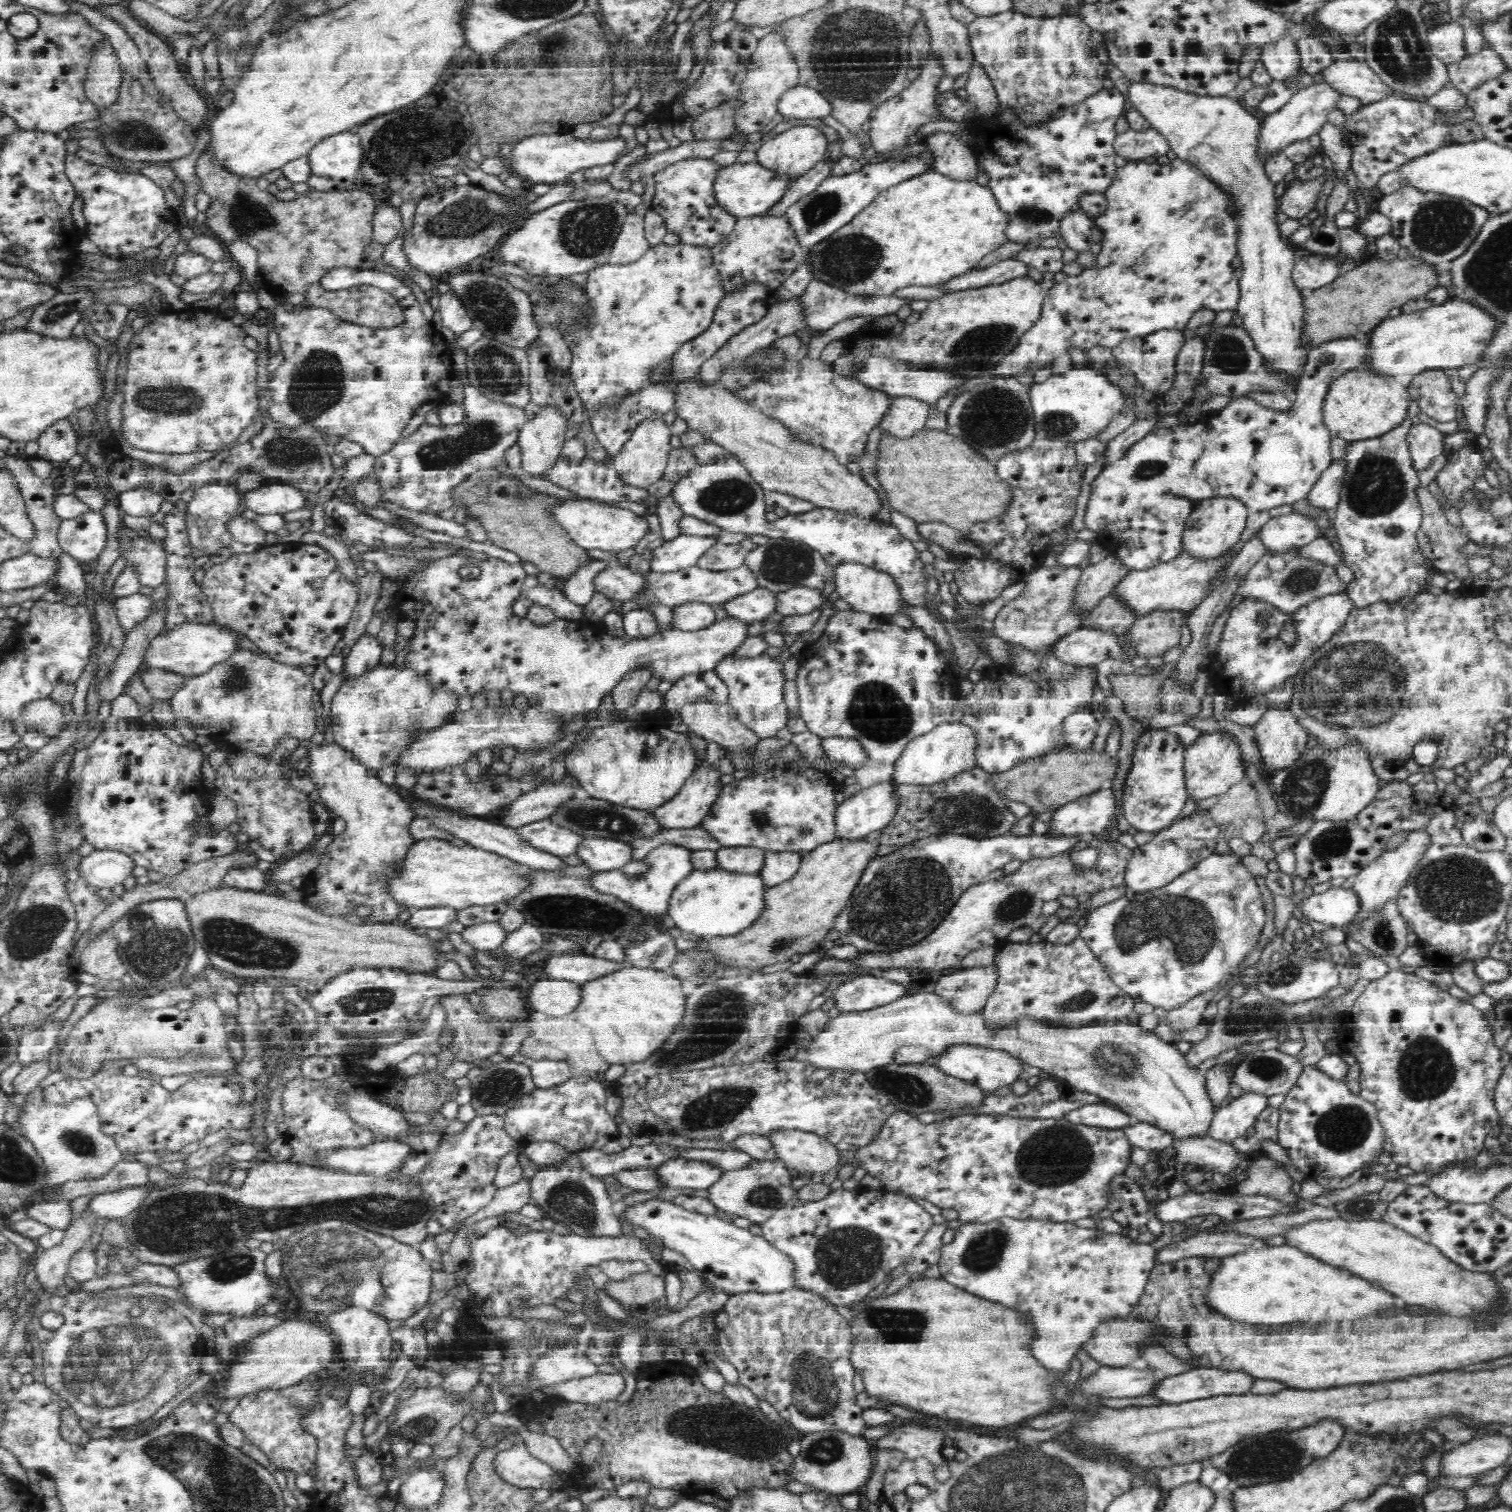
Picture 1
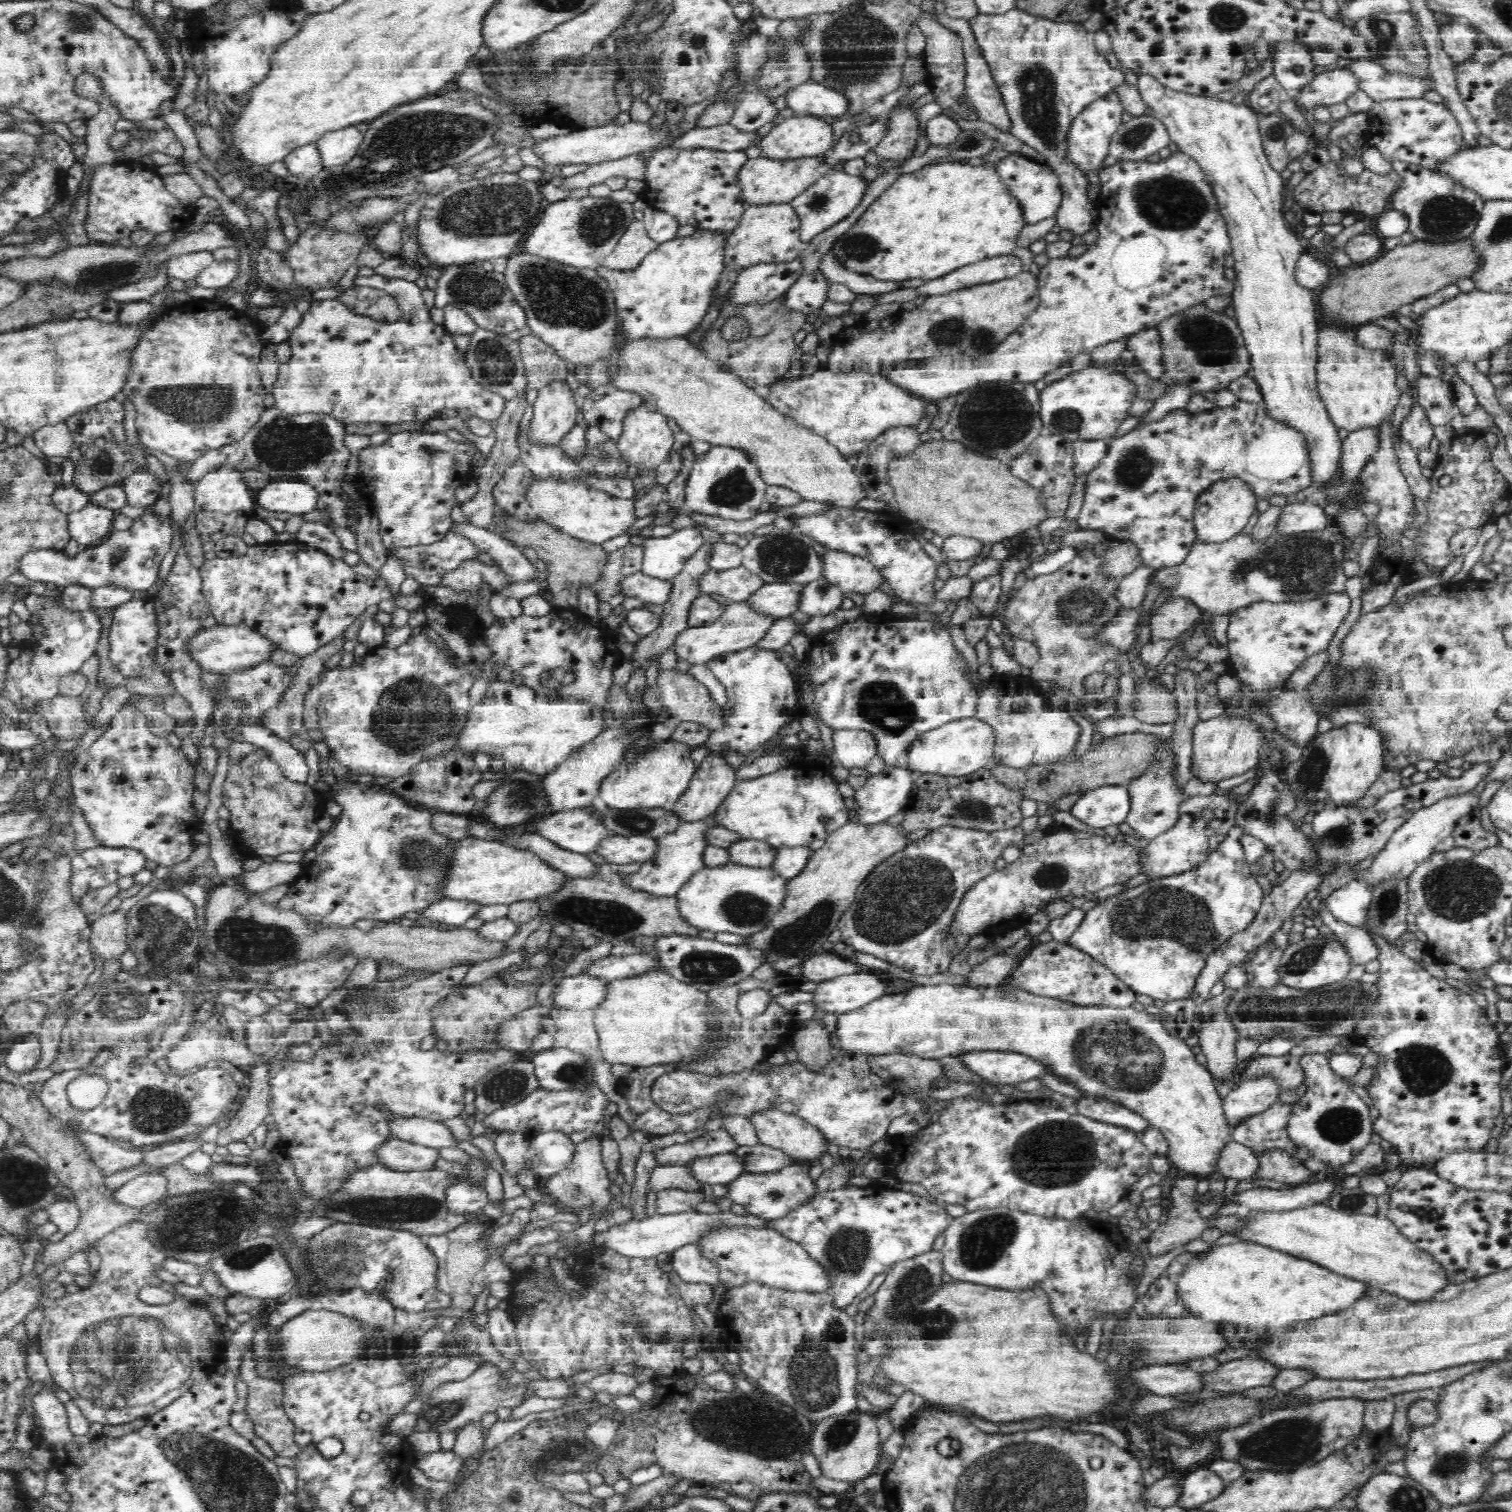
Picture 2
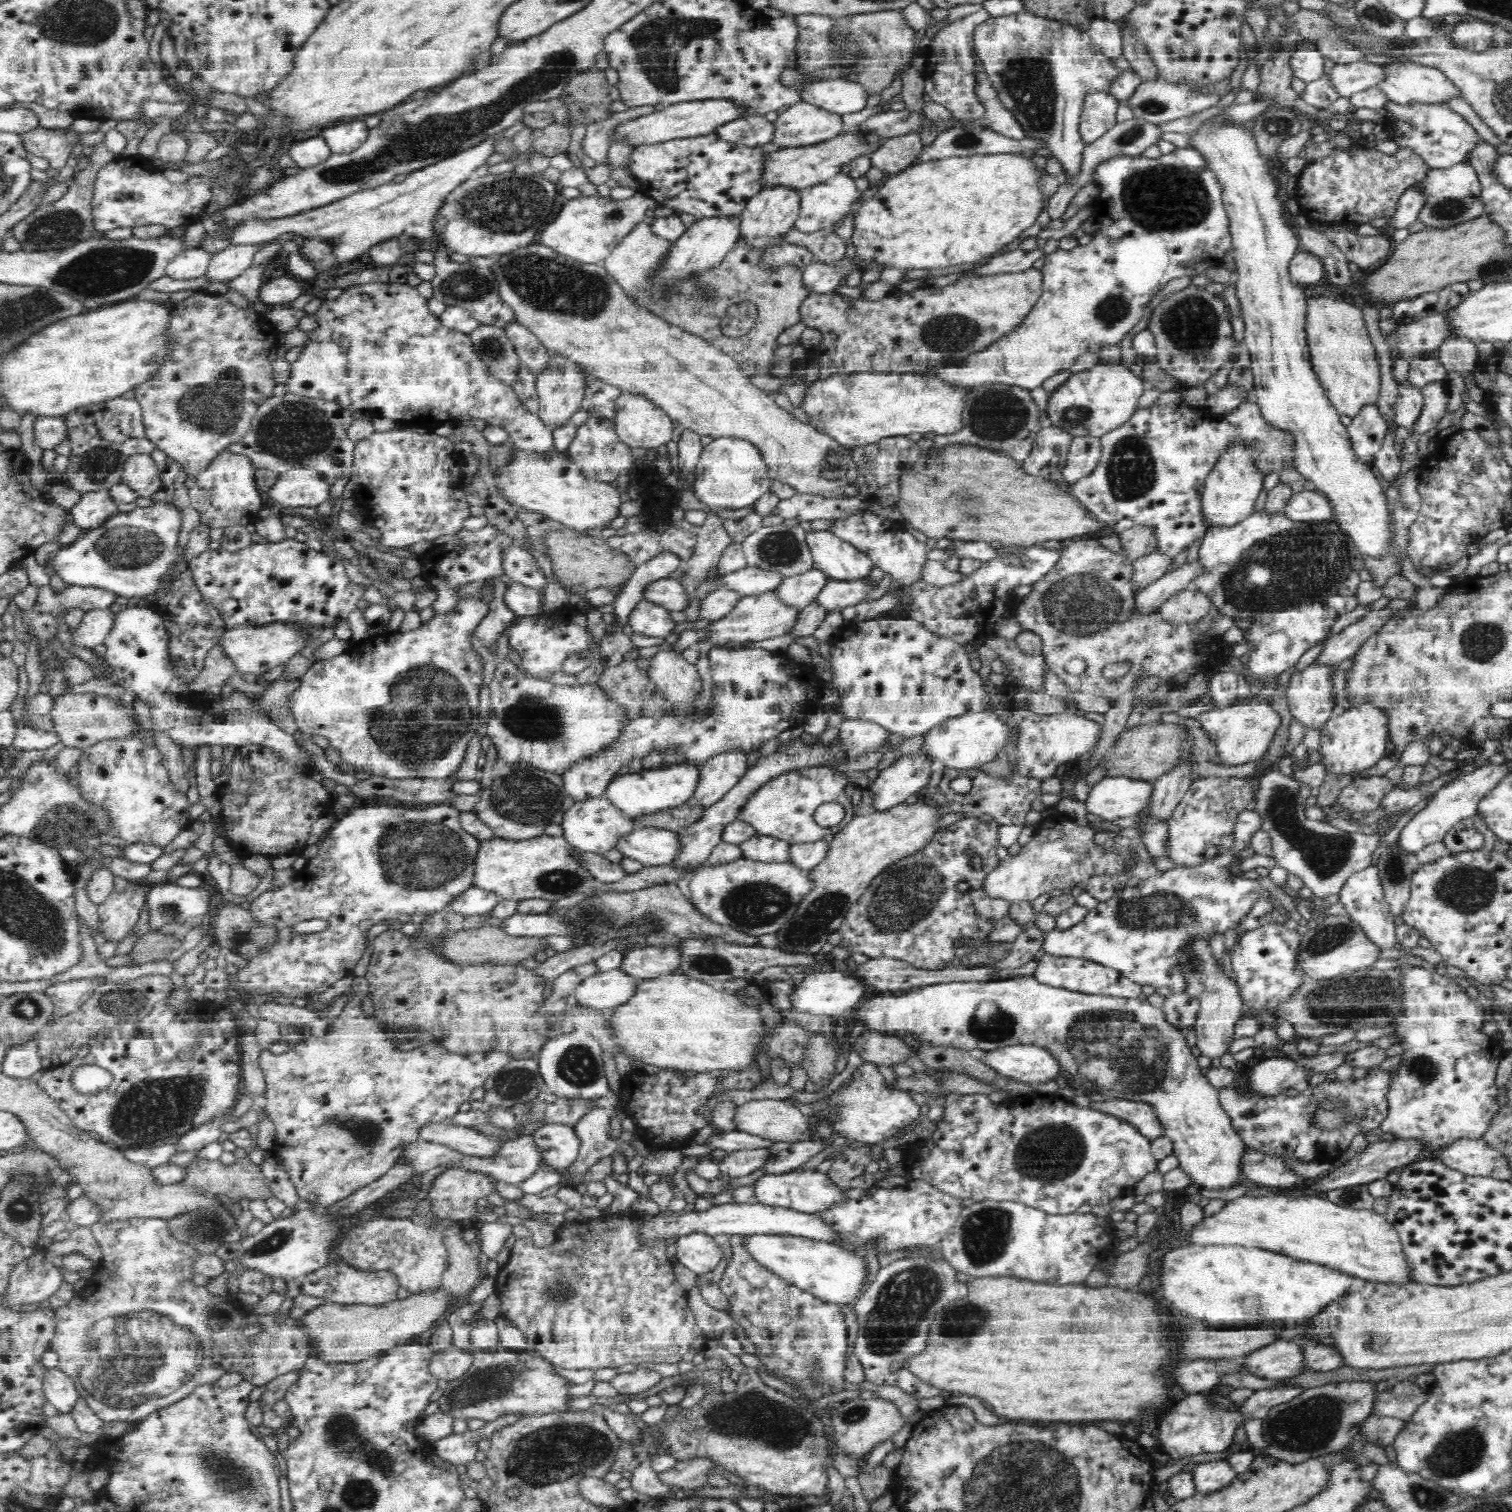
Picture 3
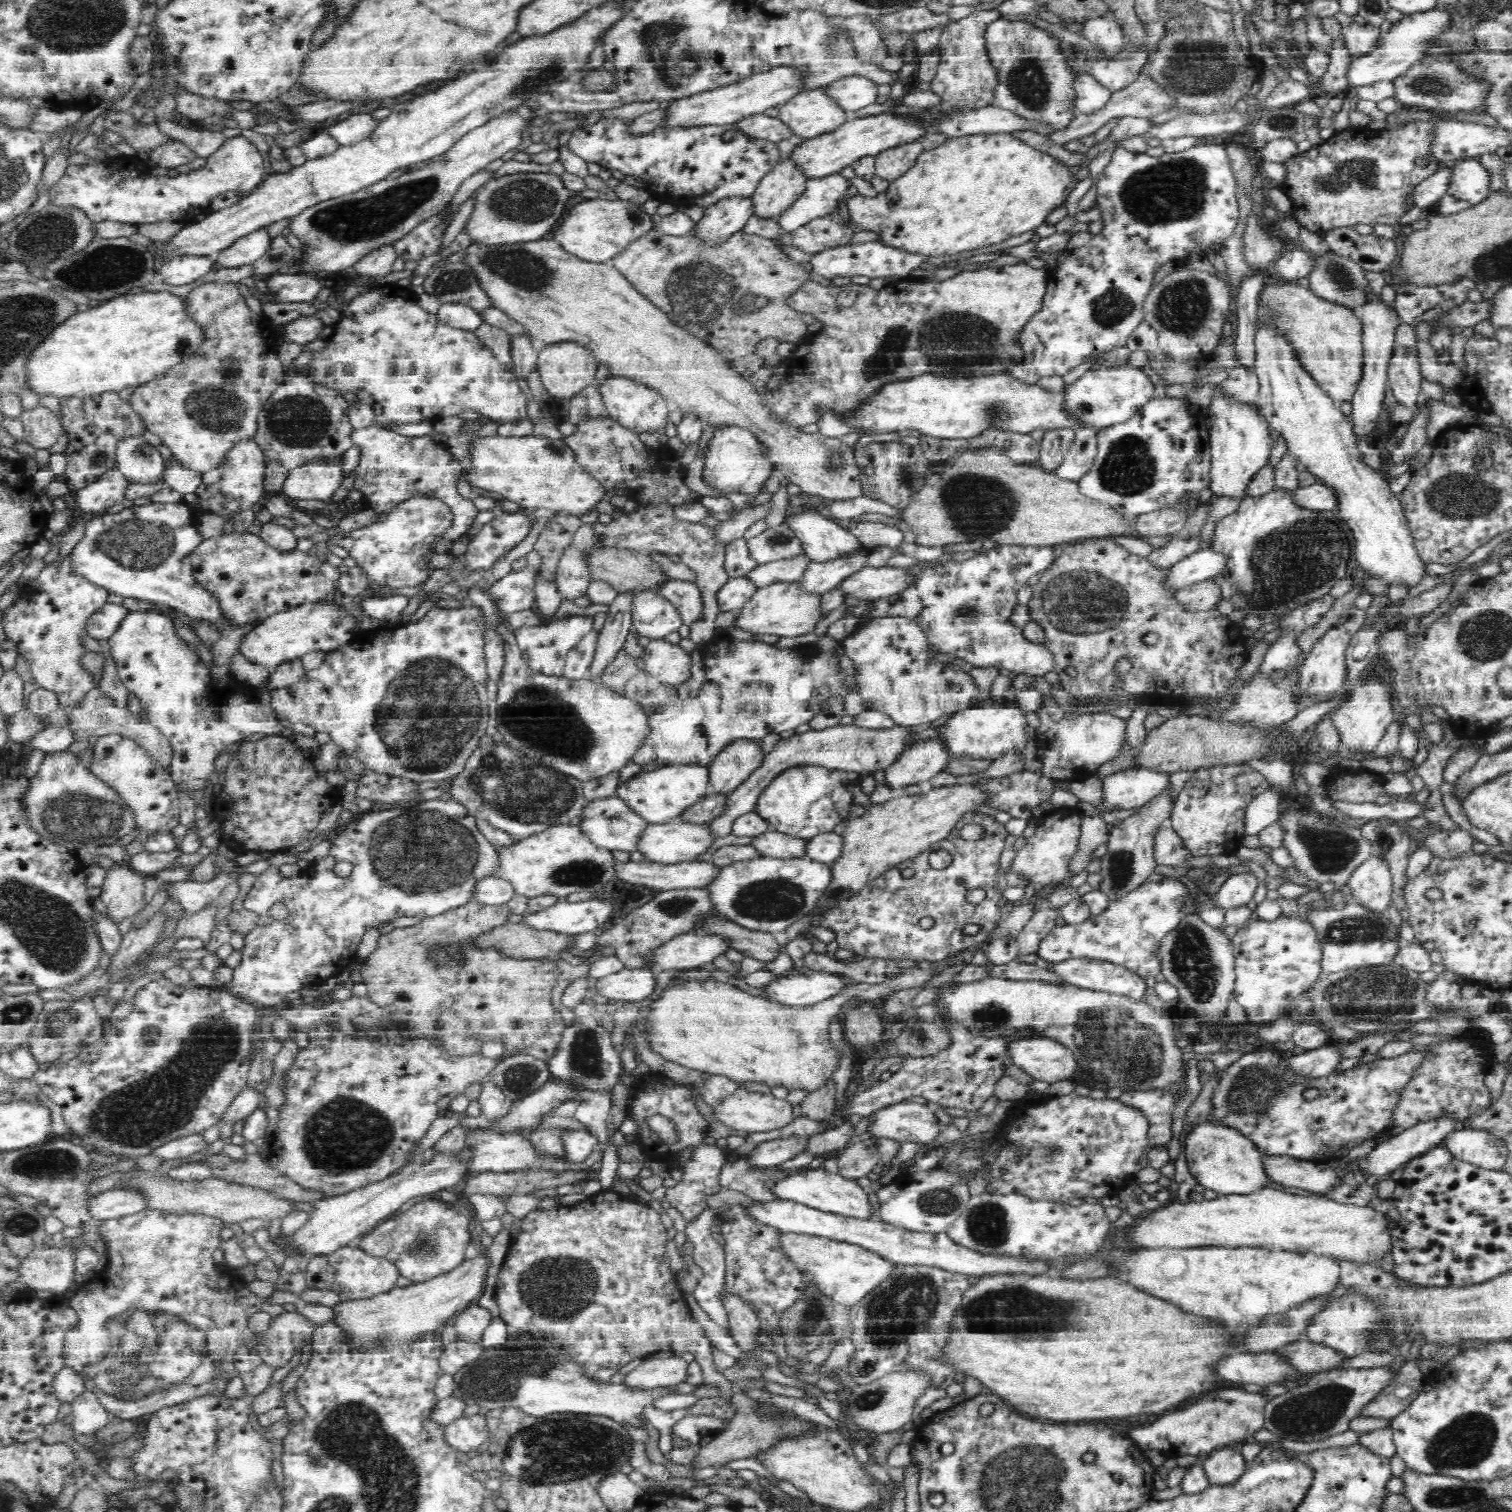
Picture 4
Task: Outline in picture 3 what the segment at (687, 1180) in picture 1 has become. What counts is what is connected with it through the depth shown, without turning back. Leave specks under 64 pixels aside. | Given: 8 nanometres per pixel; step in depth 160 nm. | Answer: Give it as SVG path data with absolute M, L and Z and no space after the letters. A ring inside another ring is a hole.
M766 1147L731 1151L720 1163L722 1174L746 1176L755 1170L764 1169L772 1160L772 1151Z

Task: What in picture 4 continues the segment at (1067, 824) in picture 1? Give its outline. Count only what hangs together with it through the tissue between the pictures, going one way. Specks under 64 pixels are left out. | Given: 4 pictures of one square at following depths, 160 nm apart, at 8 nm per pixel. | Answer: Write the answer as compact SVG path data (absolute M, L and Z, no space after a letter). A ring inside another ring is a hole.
M1130 767L1103 779L1103 799L1107 807L1142 807L1164 794L1171 785L1171 774L1144 767Z

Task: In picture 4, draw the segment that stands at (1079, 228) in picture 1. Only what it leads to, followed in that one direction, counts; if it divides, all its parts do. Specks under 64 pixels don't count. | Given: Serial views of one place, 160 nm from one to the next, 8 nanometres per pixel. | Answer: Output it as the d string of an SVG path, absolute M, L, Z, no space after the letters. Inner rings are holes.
M1000 18L987 26L985 45L998 73L997 105L1024 118L1045 120L1063 129L1073 116L1066 102L1074 94L1072 78L1076 72L1066 65L1065 56L1058 51L1054 37L1030 22Z

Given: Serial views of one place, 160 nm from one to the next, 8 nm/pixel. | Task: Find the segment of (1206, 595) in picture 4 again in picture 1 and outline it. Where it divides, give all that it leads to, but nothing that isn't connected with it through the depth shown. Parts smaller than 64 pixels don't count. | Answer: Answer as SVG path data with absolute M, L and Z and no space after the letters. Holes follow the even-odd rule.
M1170 608L1168 610L1156 610L1147 615L1140 615L1134 621L1134 624L1124 635L1133 642L1132 650L1142 657L1163 656L1167 650L1177 646L1182 636L1184 620L1186 620L1187 611Z

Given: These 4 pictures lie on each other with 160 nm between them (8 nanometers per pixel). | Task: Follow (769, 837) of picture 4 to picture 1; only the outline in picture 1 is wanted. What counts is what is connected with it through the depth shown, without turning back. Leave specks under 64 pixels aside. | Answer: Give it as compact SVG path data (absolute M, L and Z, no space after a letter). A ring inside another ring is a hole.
M724 846L717 850L718 867L740 873L760 873L766 850L756 846Z

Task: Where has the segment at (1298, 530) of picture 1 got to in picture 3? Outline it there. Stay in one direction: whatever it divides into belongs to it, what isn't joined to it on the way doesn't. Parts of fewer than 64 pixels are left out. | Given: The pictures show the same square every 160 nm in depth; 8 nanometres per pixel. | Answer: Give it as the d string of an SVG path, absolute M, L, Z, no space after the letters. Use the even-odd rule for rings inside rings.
M1316 488L1294 493L1284 511L1296 520L1324 520L1333 516L1330 499Z

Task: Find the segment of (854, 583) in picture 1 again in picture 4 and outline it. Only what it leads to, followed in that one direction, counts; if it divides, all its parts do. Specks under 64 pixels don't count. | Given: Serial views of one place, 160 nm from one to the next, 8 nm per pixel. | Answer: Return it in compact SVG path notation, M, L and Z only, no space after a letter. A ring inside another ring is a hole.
M796 508L795 514L784 518L784 525L794 532L796 539L801 543L803 550L809 554L814 562L826 562L836 556L842 556L848 550L861 546L860 540L849 528L843 528L836 522L836 518L827 518L820 514L818 509Z

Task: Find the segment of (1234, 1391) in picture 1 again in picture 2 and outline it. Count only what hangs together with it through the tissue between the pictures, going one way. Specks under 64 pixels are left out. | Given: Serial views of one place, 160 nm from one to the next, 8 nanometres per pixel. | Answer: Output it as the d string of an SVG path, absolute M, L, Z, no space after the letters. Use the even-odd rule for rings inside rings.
M1236 1358L1222 1364L1216 1372L1205 1373L1205 1389L1211 1391L1242 1391L1270 1385L1282 1368L1266 1358Z

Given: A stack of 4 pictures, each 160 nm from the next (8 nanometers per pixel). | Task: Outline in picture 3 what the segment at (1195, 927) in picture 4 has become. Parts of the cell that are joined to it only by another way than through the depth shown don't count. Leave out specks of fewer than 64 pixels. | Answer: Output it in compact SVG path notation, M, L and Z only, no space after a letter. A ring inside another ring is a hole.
M1192 934L1192 936L1184 938L1174 955L1176 955L1176 969L1184 977L1182 992L1198 1000L1199 1010L1196 1024L1192 1028L1196 1032L1197 1047L1202 1056L1208 1056L1211 1059L1220 1057L1229 1050L1231 1042L1234 1040L1235 1023L1244 1010L1238 983L1226 974L1224 964L1220 964L1218 958L1212 956L1208 936Z

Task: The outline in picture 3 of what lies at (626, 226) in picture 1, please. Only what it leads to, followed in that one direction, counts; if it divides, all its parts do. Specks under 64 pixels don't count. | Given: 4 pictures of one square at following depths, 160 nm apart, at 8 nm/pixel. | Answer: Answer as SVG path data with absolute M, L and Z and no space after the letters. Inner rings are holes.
M640 223L600 265L606 268L638 305L729 354L749 377L759 373L767 374L777 348L777 337L801 321L799 306L809 296L804 281L806 267L796 263L768 267L764 261L767 246L756 247L741 236L716 267L689 273L686 277L675 279L670 285L664 285L658 281L658 276L668 264L674 245L674 240L656 234L651 225ZM745 300L757 305L756 323L744 336L724 336L720 322L727 308Z

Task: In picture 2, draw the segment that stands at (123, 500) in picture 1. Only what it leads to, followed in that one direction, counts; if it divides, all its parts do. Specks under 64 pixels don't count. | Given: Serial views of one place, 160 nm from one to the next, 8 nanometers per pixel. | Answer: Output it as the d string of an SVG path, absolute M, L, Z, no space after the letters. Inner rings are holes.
M134 466L134 472L124 478L122 485L127 494L127 504L137 507L154 505L162 492L161 479L143 466Z

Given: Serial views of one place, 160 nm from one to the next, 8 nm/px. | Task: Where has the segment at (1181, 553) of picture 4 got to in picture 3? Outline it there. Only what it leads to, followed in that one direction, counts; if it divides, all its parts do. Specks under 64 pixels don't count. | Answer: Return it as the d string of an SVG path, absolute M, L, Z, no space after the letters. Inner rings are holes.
M1159 549L1133 560L1135 586L1139 586L1141 590L1154 580L1158 580L1172 566L1172 562L1174 556Z

